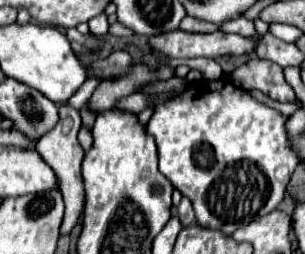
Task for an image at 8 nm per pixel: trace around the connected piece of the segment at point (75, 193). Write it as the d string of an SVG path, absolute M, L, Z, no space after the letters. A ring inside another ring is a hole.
M67 103L59 105L59 123L53 131L49 131L47 135L41 137L41 141L37 143L37 153L43 157L43 161L55 171L57 181L59 181L59 191L63 193L65 199L65 217L63 217L63 225L61 225L61 235L69 235L71 229L75 227L75 223L81 217L83 205L85 205L85 189L83 189L83 179L81 179L81 161L83 161L83 147L77 141L77 131L81 127L81 117L79 111Z

